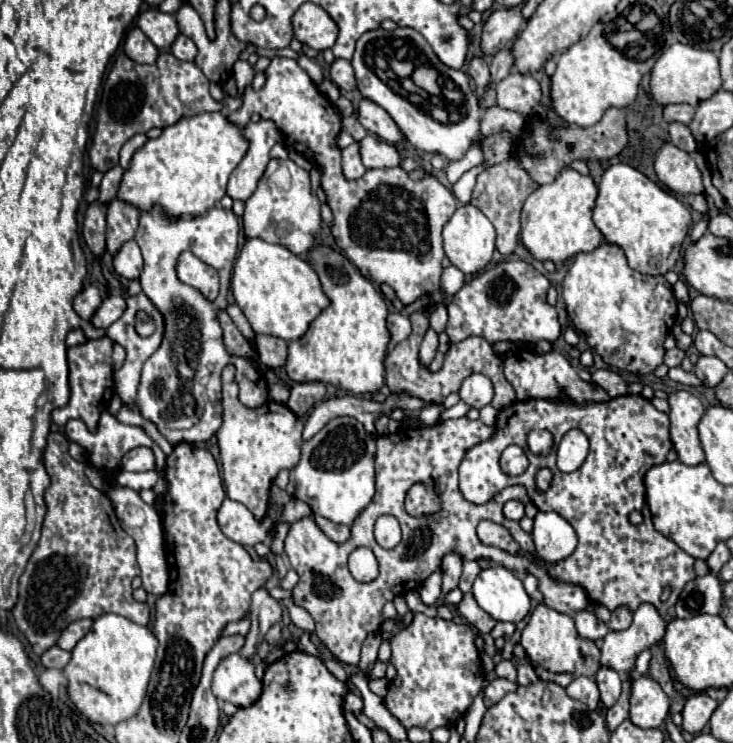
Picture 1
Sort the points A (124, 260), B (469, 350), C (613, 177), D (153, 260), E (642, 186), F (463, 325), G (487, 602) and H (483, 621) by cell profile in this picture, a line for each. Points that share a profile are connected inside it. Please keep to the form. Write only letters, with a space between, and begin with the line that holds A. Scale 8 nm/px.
A
B
C E
D
F
G
H

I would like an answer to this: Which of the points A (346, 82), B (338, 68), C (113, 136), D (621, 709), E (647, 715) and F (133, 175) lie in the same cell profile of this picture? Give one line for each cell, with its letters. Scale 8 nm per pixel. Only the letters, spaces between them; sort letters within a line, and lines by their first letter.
A B
C
D
E
F

